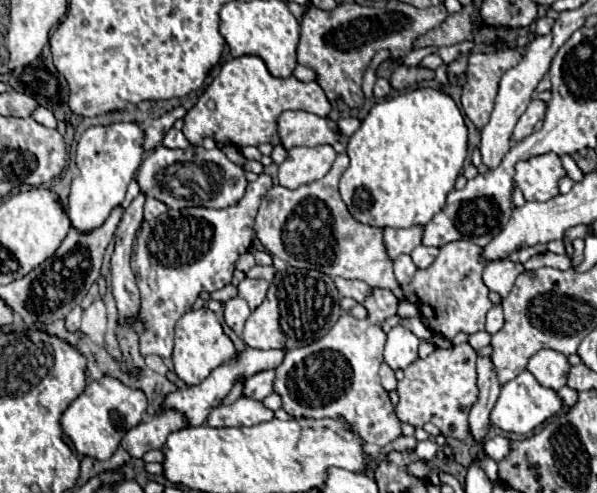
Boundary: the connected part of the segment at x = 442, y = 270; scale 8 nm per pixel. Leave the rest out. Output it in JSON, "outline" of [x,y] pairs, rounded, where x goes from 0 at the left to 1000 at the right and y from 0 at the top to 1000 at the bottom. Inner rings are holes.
{"outline":[[[759,489],[752,497],[742,497],[725,538],[719,538],[712,550],[698,546],[695,562],[685,574],[672,578],[672,586],[682,598],[672,611],[698,615],[715,667],[722,675],[742,680],[752,692],[765,675],[792,680],[799,671],[809,671],[816,631],[829,619],[819,606],[819,586],[806,562],[812,542],[816,529],[802,497],[792,497],[789,489]]]}

